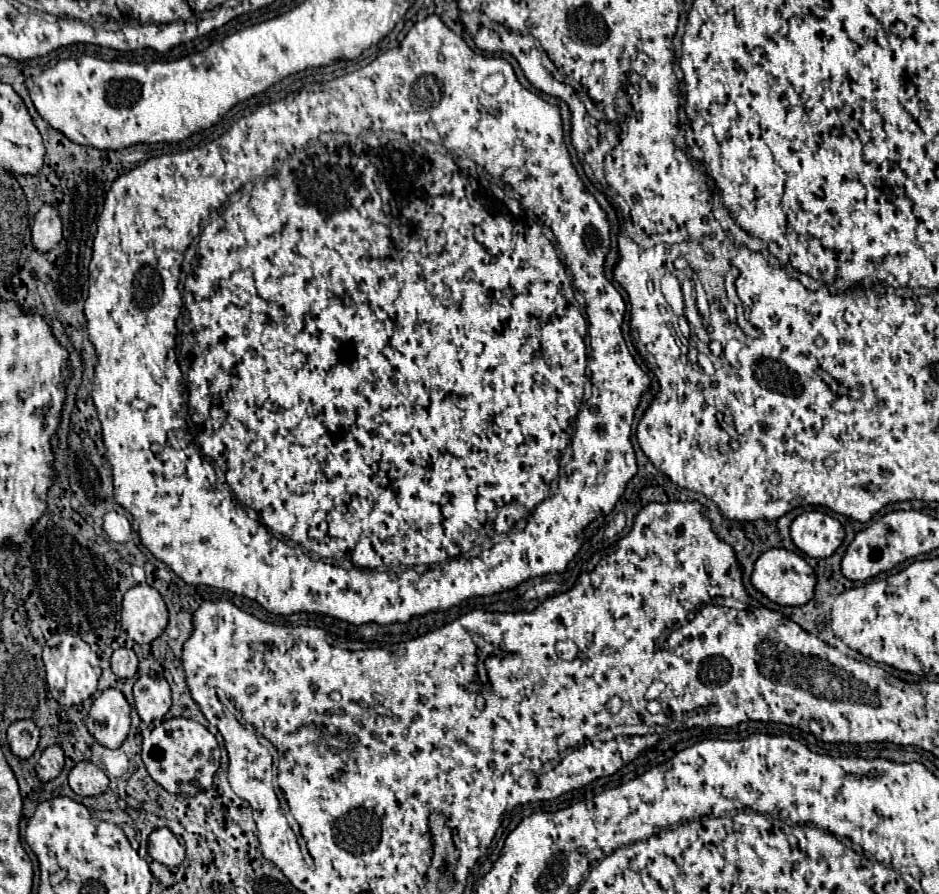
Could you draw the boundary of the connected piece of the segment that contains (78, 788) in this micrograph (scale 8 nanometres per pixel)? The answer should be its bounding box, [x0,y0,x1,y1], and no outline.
[68,762,108,796]

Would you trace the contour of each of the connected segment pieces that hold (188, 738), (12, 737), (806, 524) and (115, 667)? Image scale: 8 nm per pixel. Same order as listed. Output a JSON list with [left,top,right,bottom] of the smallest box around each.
[[142,718,220,796],[8,720,40,758],[790,510,846,558],[112,648,138,678]]

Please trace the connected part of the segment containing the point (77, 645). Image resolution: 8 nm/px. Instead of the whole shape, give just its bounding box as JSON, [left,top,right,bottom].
[42,634,100,706]

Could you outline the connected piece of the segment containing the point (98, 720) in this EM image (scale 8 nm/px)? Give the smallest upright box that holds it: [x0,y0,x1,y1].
[88,688,130,748]

